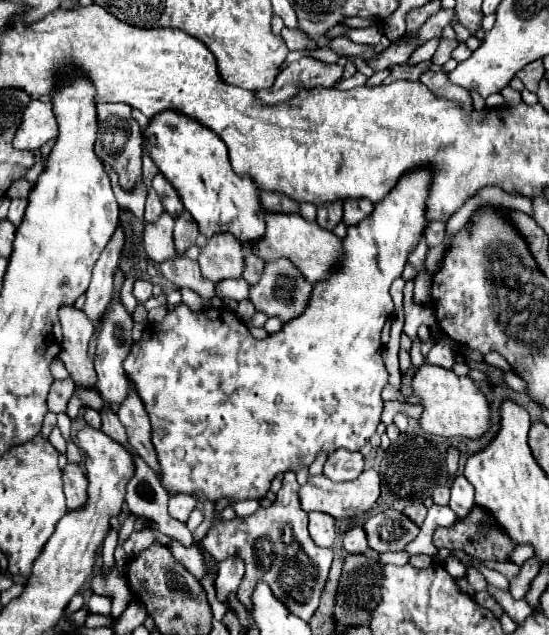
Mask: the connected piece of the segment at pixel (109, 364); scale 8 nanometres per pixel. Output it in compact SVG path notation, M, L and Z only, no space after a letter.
M117 297L107 319L103 321L103 329L97 337L97 353L95 353L95 371L99 377L97 389L101 399L107 401L109 405L121 405L129 393L129 381L127 375L123 373L123 357L127 357L127 349L133 345L131 329L133 329L133 319L129 317L129 313L125 311L125 307Z

